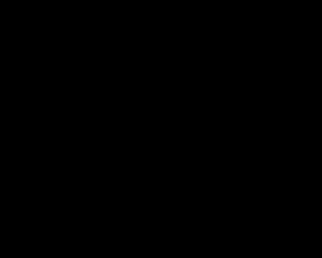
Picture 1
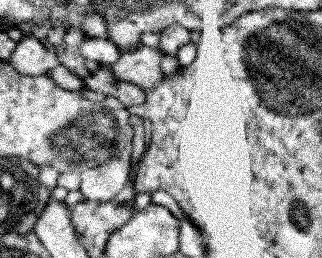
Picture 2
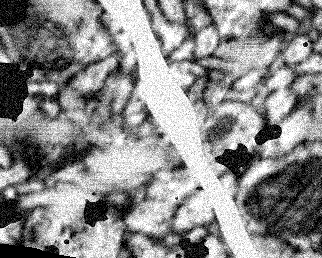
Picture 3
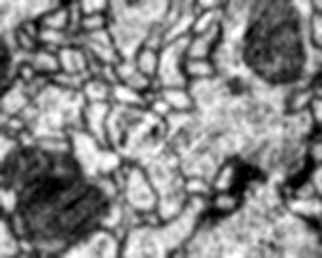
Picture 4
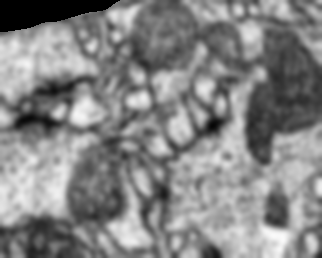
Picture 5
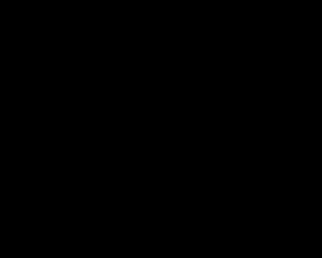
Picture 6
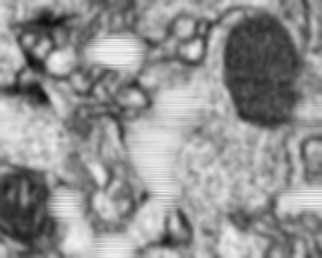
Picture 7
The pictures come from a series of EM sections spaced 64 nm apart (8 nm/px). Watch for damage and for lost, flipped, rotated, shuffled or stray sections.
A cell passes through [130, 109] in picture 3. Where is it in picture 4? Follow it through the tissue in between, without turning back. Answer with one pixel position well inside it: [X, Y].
[179, 100]

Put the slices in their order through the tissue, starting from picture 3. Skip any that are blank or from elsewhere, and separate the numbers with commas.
3, 4, 7, 2, 5

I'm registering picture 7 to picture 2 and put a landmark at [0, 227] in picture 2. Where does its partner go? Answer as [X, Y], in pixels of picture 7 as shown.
[23, 244]

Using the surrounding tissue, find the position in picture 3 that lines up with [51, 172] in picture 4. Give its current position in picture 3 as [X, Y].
[317, 163]

